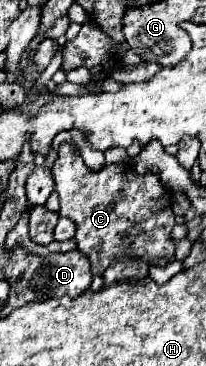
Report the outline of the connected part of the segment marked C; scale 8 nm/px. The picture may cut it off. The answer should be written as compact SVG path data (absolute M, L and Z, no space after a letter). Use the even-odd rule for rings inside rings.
M68 142L60 144L52 174L60 196L58 214L76 222L74 240L78 250L88 256L94 276L102 276L110 262L122 254L144 260L174 256L176 242L170 232L176 222L170 208L170 196L160 186L158 176L138 176L126 164L108 164L94 172Z

